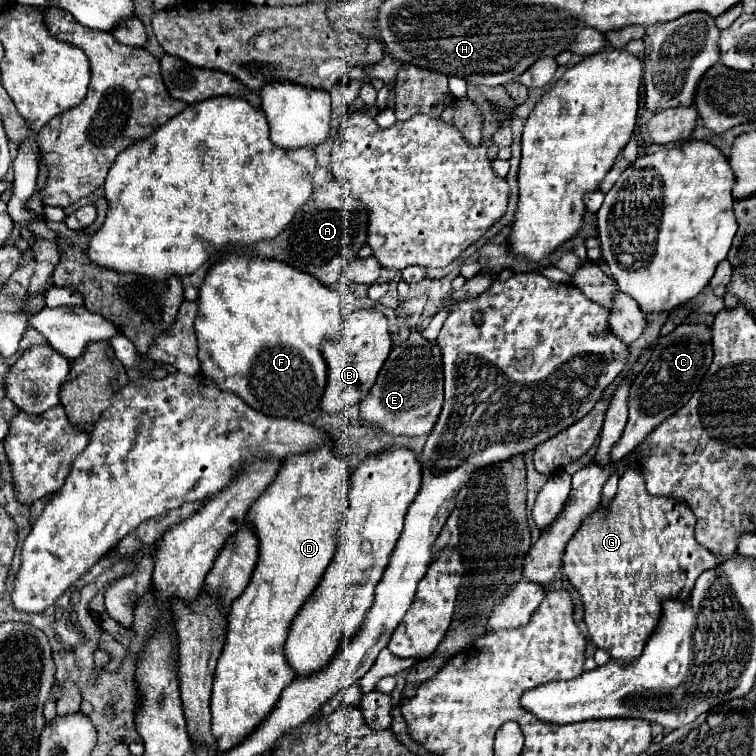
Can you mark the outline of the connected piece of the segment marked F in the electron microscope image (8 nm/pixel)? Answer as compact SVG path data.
M226 253L222 257L220 263L216 263L204 277L204 283L200 285L200 295L198 295L198 315L194 321L194 329L196 329L196 337L198 337L198 359L202 365L202 373L206 377L210 377L220 389L224 391L234 391L240 399L244 399L252 409L260 409L262 413L270 415L270 417L302 417L308 411L316 409L322 393L324 393L324 385L326 385L326 361L322 357L320 345L324 339L332 339L336 341L342 333L342 311L340 311L340 297L336 291L332 291L330 287L322 285L320 281L316 281L312 275L308 273L300 273L298 269L292 269L290 265L284 265L282 261L276 259L260 259L260 257L250 257L250 255L242 255L242 253Z

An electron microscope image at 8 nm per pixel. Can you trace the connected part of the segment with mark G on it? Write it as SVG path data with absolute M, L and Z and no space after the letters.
M628 467L618 481L616 497L604 507L600 505L590 513L578 527L576 535L566 545L562 569L570 583L578 589L584 601L584 623L588 625L590 639L606 649L616 661L636 659L650 633L656 627L656 621L662 613L662 597L688 597L690 589L696 583L696 577L718 565L716 555L704 549L694 539L696 517L692 509L676 501L674 497L652 497L646 491L644 475L636 467Z

